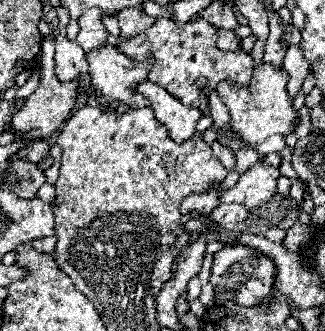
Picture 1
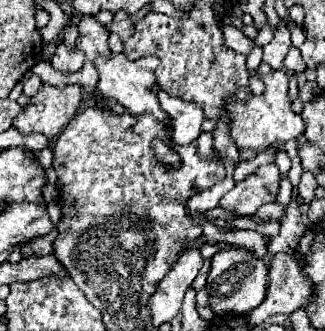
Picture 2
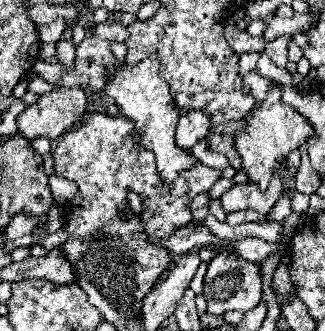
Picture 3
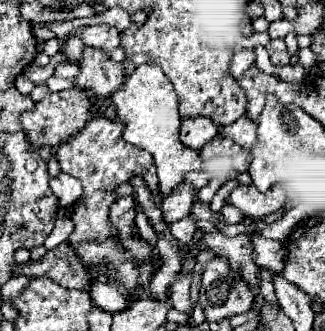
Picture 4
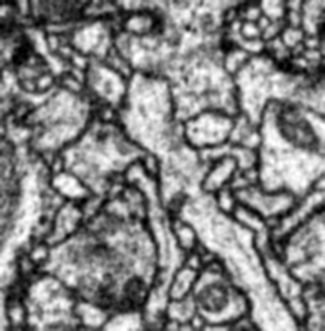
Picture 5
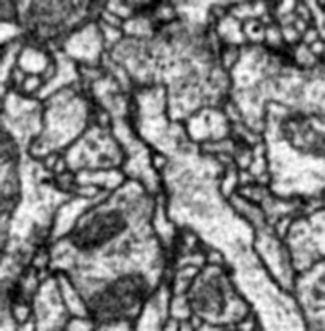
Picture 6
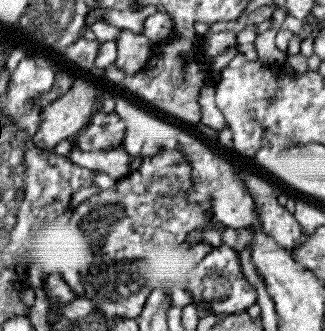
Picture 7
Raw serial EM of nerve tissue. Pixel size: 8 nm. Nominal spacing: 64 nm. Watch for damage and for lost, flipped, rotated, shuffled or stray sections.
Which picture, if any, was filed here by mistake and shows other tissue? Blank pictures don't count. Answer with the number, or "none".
none

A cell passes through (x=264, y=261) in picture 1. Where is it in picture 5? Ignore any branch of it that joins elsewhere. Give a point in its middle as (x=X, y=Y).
(x=216, y=301)

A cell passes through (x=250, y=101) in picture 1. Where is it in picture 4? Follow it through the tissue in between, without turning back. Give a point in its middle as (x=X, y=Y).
(x=287, y=138)

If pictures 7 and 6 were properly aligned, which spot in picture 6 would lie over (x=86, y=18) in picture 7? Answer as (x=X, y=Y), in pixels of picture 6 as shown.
(x=95, y=1)

